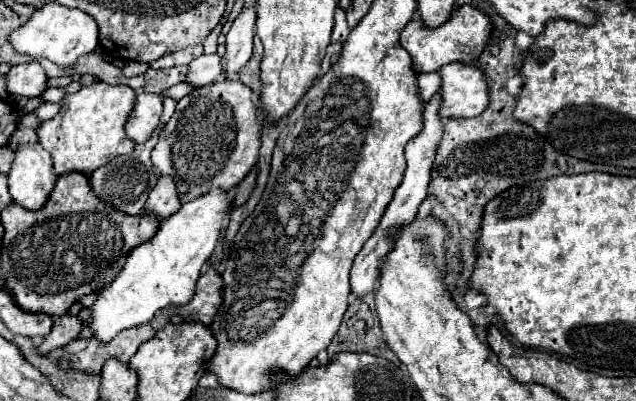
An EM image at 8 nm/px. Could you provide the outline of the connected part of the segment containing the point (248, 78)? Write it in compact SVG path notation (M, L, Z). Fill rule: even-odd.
M255 39L253 43L253 55L249 59L249 63L245 65L245 71L239 73L239 81L249 85L255 95L259 95L259 87L261 87L261 81L259 81L259 61L261 61L261 55L263 55L263 47L261 47L261 41Z

